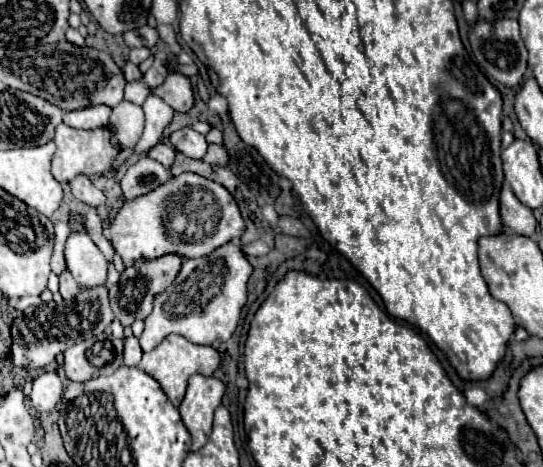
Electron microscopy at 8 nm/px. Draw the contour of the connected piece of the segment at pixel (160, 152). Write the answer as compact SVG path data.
M157 143L157 145L149 151L149 157L157 159L157 161L159 161L161 165L165 165L165 167L171 167L173 157L175 157L175 149L173 149L171 145L167 145L167 143Z

